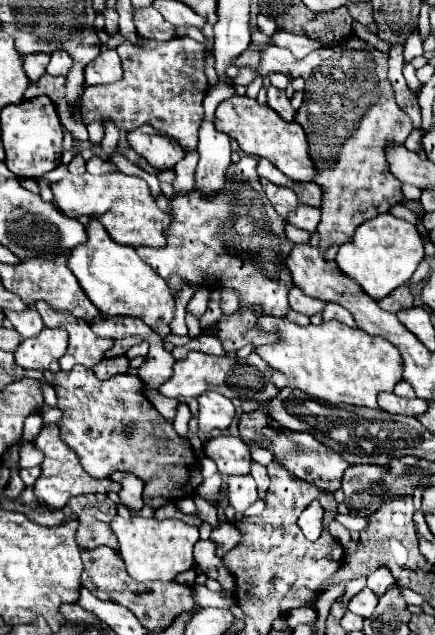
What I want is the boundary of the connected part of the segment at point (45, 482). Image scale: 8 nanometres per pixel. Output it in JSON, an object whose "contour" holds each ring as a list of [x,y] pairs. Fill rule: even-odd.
{"contour":[[[46,424],[42,428],[42,432],[38,434],[38,438],[34,440],[36,446],[44,452],[44,462],[42,462],[42,474],[40,478],[36,480],[34,484],[34,494],[46,502],[46,506],[50,510],[60,510],[68,504],[68,500],[72,496],[80,496],[80,494],[90,494],[90,492],[118,492],[120,490],[120,484],[118,482],[112,482],[110,478],[106,480],[96,480],[92,478],[80,464],[76,452],[72,452],[72,448],[68,448],[68,444],[64,444],[60,440],[60,430],[56,424]]]}

